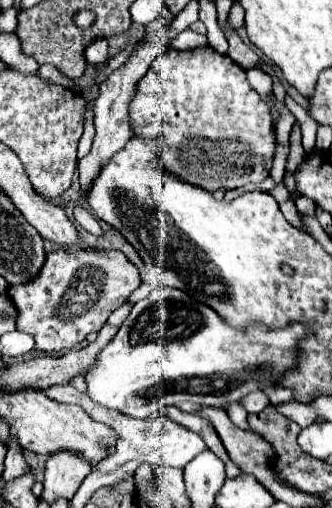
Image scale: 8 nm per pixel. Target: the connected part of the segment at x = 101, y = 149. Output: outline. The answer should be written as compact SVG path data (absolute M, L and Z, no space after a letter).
M157 19L153 21L151 25L147 25L145 29L145 37L141 39L141 43L137 45L137 49L129 55L129 59L117 69L113 71L101 85L101 95L99 99L95 101L95 129L97 129L97 135L95 135L95 141L93 141L93 147L91 147L91 153L87 157L83 157L79 161L79 181L81 181L81 191L85 193L89 187L91 187L91 181L95 179L95 175L99 173L99 169L107 163L107 159L117 153L119 149L125 147L125 143L131 139L133 131L131 131L131 119L129 119L129 103L135 95L135 89L137 89L137 83L145 77L147 69L149 69L149 63L161 55L163 51L167 51L171 47L171 39L165 35L165 29L171 25L171 21L165 21L165 19Z

